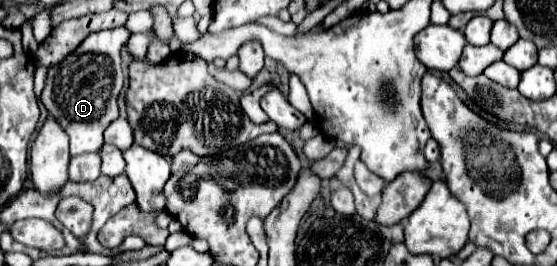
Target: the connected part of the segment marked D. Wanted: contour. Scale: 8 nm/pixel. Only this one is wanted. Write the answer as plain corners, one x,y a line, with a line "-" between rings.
125,26
95,32
87,36
67,60
51,66
47,72
41,102
49,116
67,132
73,156
99,152
103,146
103,130
119,116
117,98
125,78
121,72
121,46
129,36
131,32

